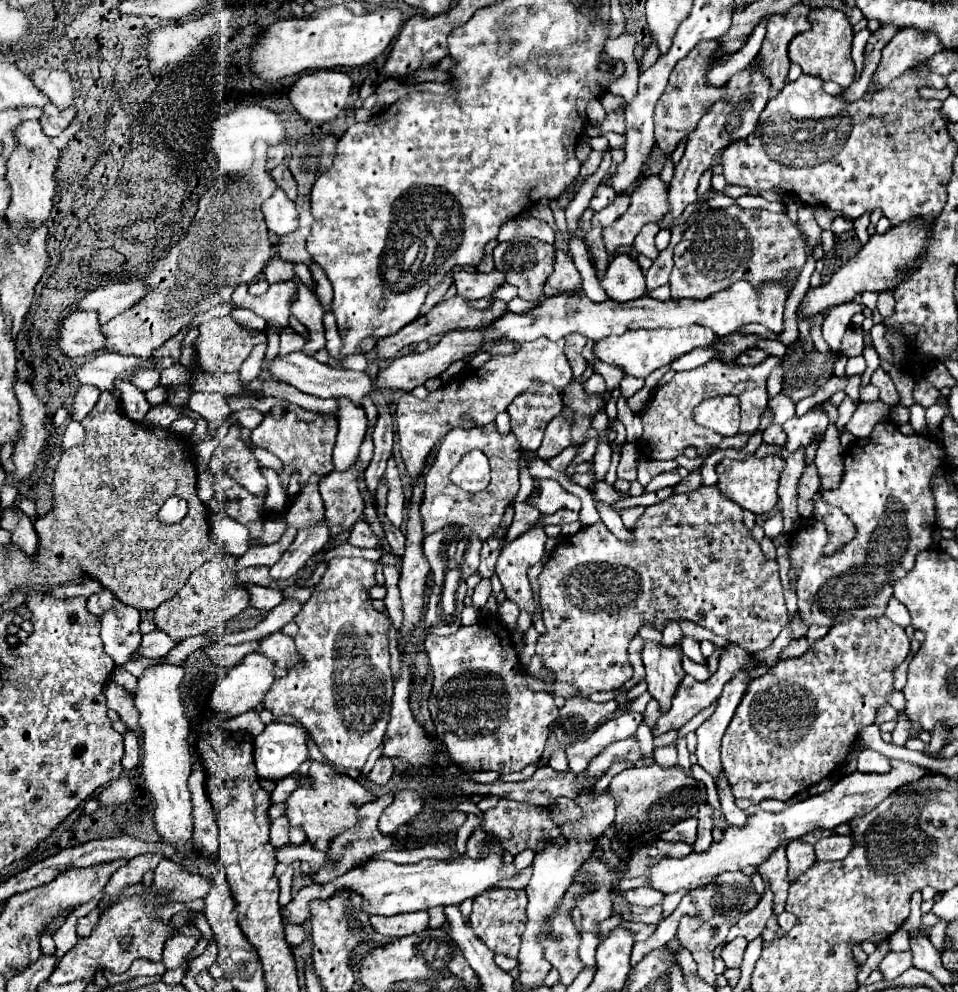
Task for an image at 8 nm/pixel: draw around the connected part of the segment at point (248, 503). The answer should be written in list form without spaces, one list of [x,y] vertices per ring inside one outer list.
[[[219,472],[215,474],[215,498],[223,504],[223,510],[231,518],[243,522],[249,528],[251,546],[261,546],[257,538],[261,534],[261,524],[265,520],[265,514],[259,514],[259,506],[265,494],[263,496],[249,494],[243,486],[239,486],[225,472]]]

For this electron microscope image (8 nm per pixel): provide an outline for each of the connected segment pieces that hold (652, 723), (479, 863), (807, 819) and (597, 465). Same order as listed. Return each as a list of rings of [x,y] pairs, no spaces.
[[[651,700],[651,702],[647,704],[647,708],[645,708],[645,718],[643,718],[643,722],[651,728],[651,732],[655,732],[655,730],[657,730],[657,720],[659,720],[659,716],[661,716],[661,714],[663,714],[663,712],[661,712],[659,702]]]
[[[489,854],[487,858],[471,858],[471,856],[455,856],[451,860],[421,860],[417,864],[395,864],[395,862],[383,862],[383,860],[367,860],[365,864],[359,864],[345,872],[343,876],[335,878],[329,884],[309,884],[301,888],[293,900],[285,906],[287,918],[285,922],[303,924],[309,920],[309,908],[307,904],[313,898],[325,898],[339,888],[355,890],[365,900],[365,910],[371,914],[381,916],[393,916],[403,912],[417,912],[417,910],[429,910],[435,906],[449,906],[449,904],[461,904],[467,898],[475,898],[489,888],[493,888],[497,882],[505,878],[513,878],[517,874],[515,864],[507,864],[501,854]]]
[[[891,760],[891,770],[885,774],[853,772],[849,776],[843,776],[831,790],[811,796],[803,802],[795,802],[783,812],[773,814],[773,812],[759,810],[745,822],[745,826],[727,826],[723,832],[723,838],[719,842],[713,842],[707,852],[701,852],[701,854],[691,852],[685,858],[665,858],[665,860],[651,864],[645,874],[647,884],[653,890],[669,894],[669,892],[677,892],[681,888],[693,890],[703,884],[709,884],[715,876],[719,876],[725,870],[741,870],[749,864],[759,866],[761,862],[765,862],[769,858],[769,854],[779,844],[799,840],[803,834],[807,834],[815,828],[837,828],[843,822],[851,822],[855,816],[875,808],[875,804],[879,804],[883,798],[887,798],[891,794],[891,790],[899,788],[899,784],[919,780],[919,776],[923,776],[925,772],[927,772],[925,768],[919,768],[919,766],[913,766],[907,762],[899,762],[899,760]]]
[[[609,428],[601,432],[599,442],[597,442],[597,452],[593,456],[593,470],[597,472],[597,480],[605,478],[609,464],[611,464],[611,448],[609,448],[609,442],[607,442],[607,434],[609,434]]]

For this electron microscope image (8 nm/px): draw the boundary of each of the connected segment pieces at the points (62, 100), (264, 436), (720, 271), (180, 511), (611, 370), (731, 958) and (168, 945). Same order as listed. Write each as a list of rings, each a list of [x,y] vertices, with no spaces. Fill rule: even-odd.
[[[35,70],[31,74],[31,80],[37,84],[39,90],[43,90],[51,98],[51,102],[59,110],[67,110],[67,106],[73,106],[73,80],[69,72]]]
[[[289,406],[289,408],[285,408],[281,420],[277,420],[273,416],[265,416],[261,420],[261,424],[253,430],[251,444],[265,448],[281,458],[281,462],[283,462],[281,484],[287,490],[287,482],[289,482],[289,476],[293,470],[299,470],[299,474],[301,474],[299,476],[301,488],[307,484],[307,478],[311,474],[325,476],[333,470],[331,450],[335,446],[335,436],[337,436],[337,418],[335,416],[315,416],[299,406]]]
[[[737,204],[727,208],[701,208],[693,216],[693,224],[683,232],[681,242],[675,246],[675,266],[671,272],[671,298],[707,298],[711,292],[729,288],[735,280],[749,280],[751,284],[763,284],[763,280],[773,280],[783,276],[787,268],[801,270],[807,256],[821,244],[821,228],[813,218],[811,206],[799,208],[799,220],[791,222],[787,214],[775,214],[767,210],[745,210]]]
[[[173,496],[167,499],[158,512],[159,520],[174,524],[180,522],[188,512],[188,505],[184,499]]]
[[[595,360],[595,362],[593,362],[593,370],[599,372],[599,374],[605,378],[605,382],[607,382],[607,390],[609,390],[609,392],[613,392],[613,390],[619,386],[621,378],[625,376],[623,368],[613,366],[613,364],[607,364],[607,362],[601,362],[601,360]]]
[[[735,938],[733,942],[727,942],[721,950],[721,958],[727,964],[727,968],[739,968],[743,961],[745,948],[748,946],[748,941],[745,938]]]
[[[171,936],[165,940],[165,946],[163,946],[163,964],[167,970],[173,970],[173,968],[179,968],[185,960],[187,960],[187,954],[195,948],[197,940],[191,938],[191,936]]]

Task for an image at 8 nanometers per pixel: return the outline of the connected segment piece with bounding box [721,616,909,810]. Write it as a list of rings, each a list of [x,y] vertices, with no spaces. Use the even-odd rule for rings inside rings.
[[[885,616],[875,620],[875,624],[849,620],[835,624],[801,658],[783,660],[765,676],[751,680],[721,742],[721,762],[737,806],[747,810],[767,798],[791,800],[833,774],[845,762],[849,746],[857,740],[857,732],[873,724],[879,708],[887,704],[887,696],[893,692],[895,668],[903,664],[907,654],[909,638],[905,630]]]

